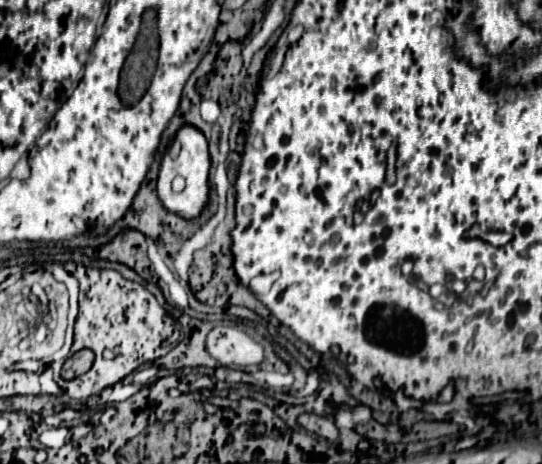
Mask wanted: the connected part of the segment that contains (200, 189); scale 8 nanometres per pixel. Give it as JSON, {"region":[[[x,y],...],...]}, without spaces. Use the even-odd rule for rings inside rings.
{"region":[[[182,126],[180,132],[176,134],[176,142],[180,144],[178,156],[172,158],[170,154],[164,154],[164,158],[162,158],[160,176],[158,176],[158,198],[160,198],[162,206],[168,212],[178,214],[184,220],[194,220],[202,214],[202,210],[206,208],[206,204],[210,200],[210,182],[208,182],[210,154],[208,154],[208,144],[206,144],[204,134],[194,126]],[[176,176],[182,176],[186,180],[186,186],[184,186],[182,192],[172,190],[172,180]]]}

